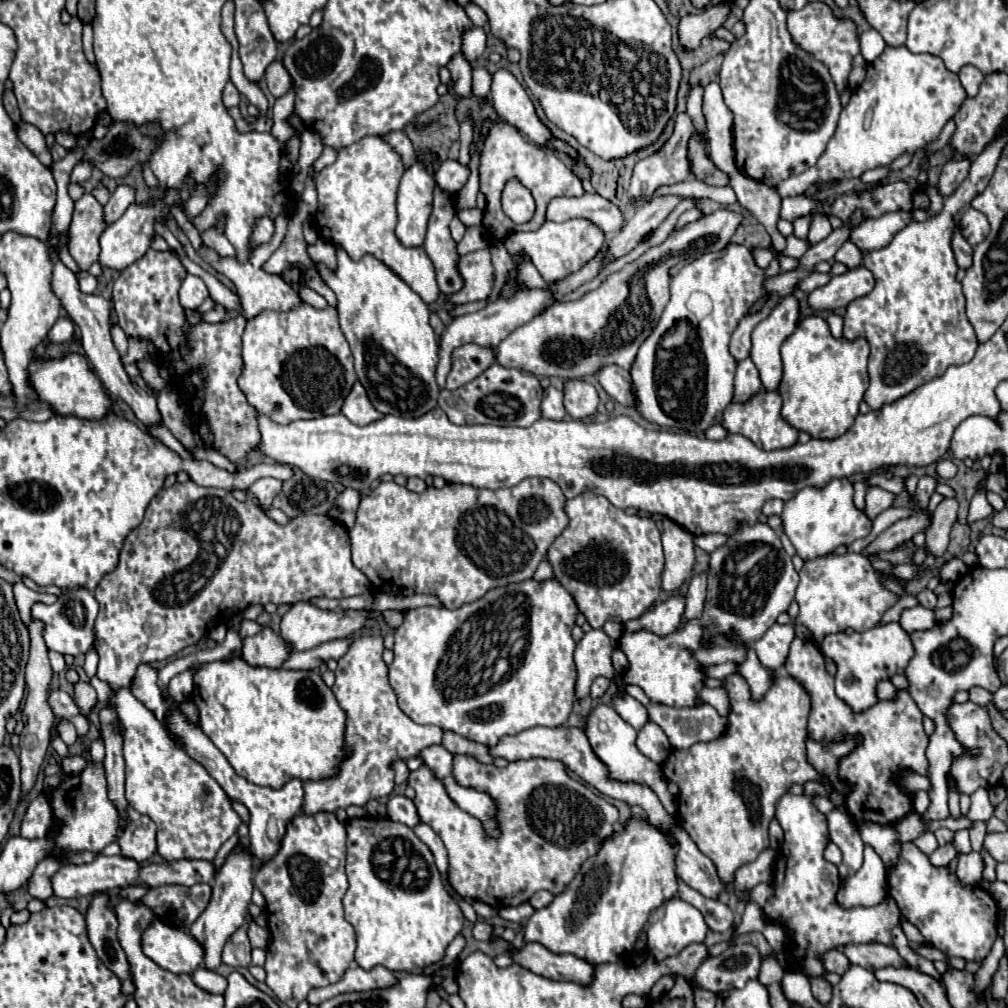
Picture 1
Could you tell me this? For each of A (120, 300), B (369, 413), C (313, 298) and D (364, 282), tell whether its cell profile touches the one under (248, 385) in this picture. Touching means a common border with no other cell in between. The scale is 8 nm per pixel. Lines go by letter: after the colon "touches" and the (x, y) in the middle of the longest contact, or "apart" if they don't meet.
A: touches (241, 370)
B: touches (347, 395)
C: touches (313, 306)
D: touches (347, 343)

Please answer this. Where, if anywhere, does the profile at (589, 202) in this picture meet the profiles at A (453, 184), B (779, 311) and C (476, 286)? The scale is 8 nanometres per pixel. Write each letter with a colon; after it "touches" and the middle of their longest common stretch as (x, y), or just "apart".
A: apart
B: apart
C: apart

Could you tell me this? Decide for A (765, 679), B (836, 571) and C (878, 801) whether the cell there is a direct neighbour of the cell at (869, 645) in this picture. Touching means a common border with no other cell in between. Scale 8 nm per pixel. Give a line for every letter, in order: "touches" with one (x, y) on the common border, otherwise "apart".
A: apart
B: touches (828, 635)
C: touches (849, 705)

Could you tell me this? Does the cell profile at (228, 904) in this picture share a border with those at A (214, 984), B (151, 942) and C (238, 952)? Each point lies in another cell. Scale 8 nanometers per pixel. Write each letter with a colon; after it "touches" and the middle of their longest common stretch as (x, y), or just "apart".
A: touches (208, 969)
B: touches (199, 943)
C: touches (227, 940)

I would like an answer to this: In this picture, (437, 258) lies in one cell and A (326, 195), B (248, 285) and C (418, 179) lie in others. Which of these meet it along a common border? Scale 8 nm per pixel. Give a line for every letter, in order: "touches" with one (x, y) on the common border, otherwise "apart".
A: touches (433, 269)
B: apart
C: touches (430, 214)

